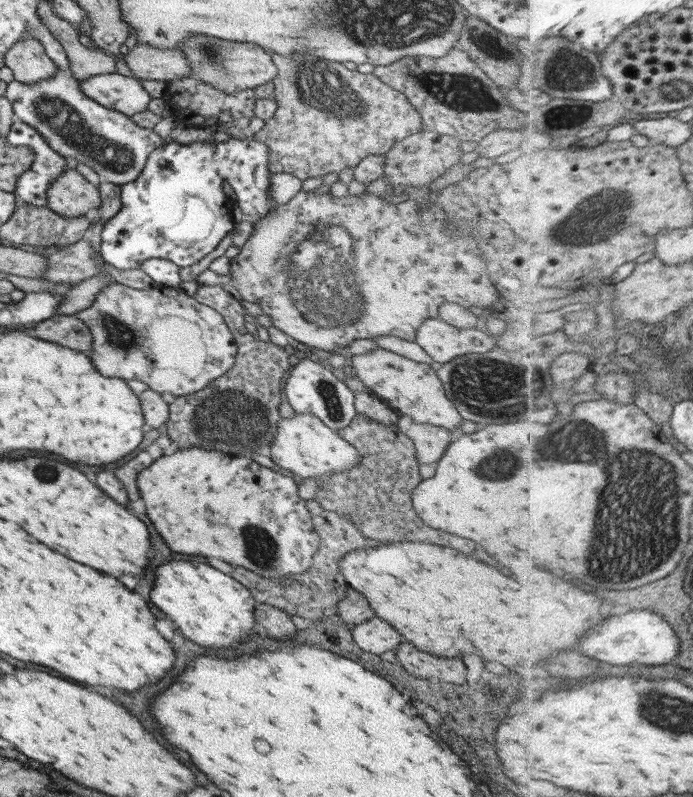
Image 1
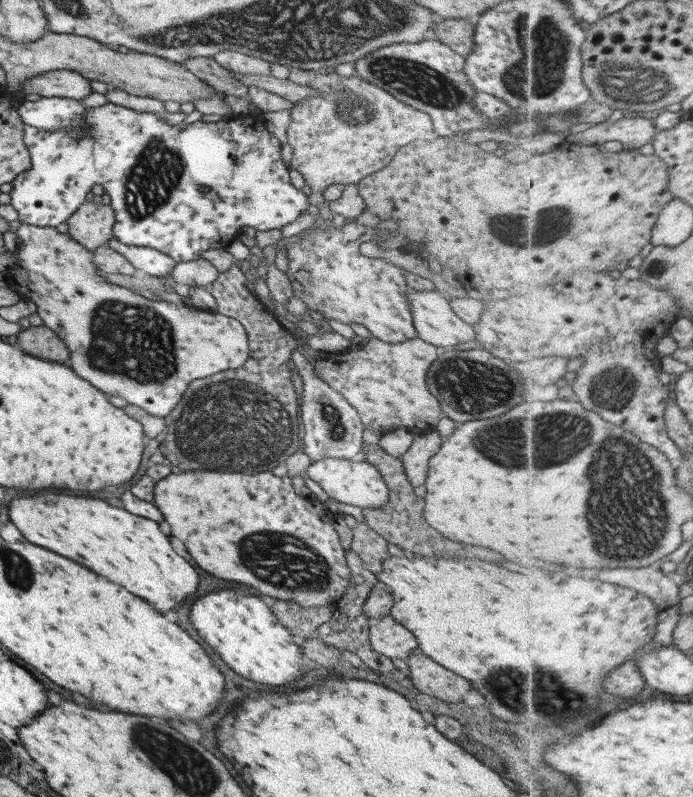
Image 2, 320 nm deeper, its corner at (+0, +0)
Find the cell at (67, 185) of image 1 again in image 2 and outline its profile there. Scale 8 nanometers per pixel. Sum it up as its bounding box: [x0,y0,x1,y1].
[65,201,114,251]

